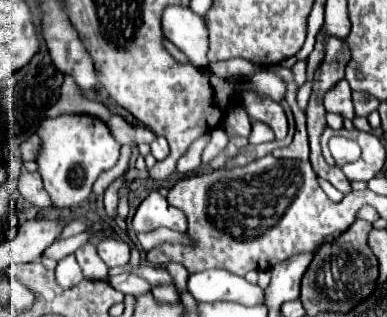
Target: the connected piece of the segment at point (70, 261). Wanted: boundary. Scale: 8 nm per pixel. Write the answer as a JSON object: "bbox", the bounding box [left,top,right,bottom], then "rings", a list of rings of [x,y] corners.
{"bbox":[56,255,84,289],"rings":[[[68,255],[68,257],[64,257],[64,259],[58,263],[58,267],[56,267],[56,281],[58,281],[58,285],[60,285],[62,289],[76,287],[82,279],[84,279],[84,275],[82,275],[82,269],[80,269],[80,265],[76,263],[74,255]]]}

